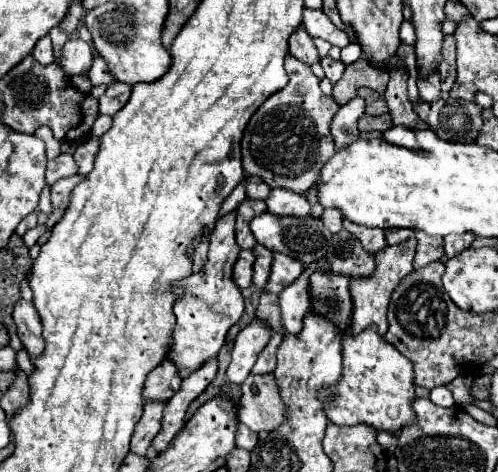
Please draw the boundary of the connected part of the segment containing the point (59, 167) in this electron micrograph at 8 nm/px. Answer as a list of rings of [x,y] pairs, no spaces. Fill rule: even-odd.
[[[62,153],[56,159],[48,161],[48,167],[46,167],[46,183],[48,185],[54,185],[58,179],[64,179],[70,175],[76,175],[76,163],[74,163],[72,155]]]

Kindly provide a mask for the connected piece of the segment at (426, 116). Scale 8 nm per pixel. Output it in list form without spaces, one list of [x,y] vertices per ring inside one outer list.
[[[438,99],[434,103],[418,101],[414,107],[420,119],[424,119],[430,129],[446,141],[462,141],[472,143],[476,141],[476,135],[480,131],[482,115],[476,103],[460,101],[460,99]]]

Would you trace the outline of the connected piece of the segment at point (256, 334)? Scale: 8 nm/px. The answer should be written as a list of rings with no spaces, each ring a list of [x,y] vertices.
[[[254,319],[238,333],[232,349],[232,361],[226,369],[226,377],[230,383],[240,385],[250,375],[250,369],[256,363],[258,353],[266,347],[268,339],[270,331],[262,319]]]

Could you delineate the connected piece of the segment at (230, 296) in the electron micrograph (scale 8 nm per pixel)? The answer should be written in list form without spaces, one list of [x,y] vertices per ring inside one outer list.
[[[232,211],[232,215],[216,223],[214,231],[208,233],[210,251],[204,269],[180,283],[184,295],[174,305],[176,325],[172,331],[172,345],[166,353],[166,359],[178,367],[178,375],[182,379],[188,377],[192,371],[196,371],[200,363],[218,355],[220,347],[224,345],[228,329],[240,319],[244,311],[244,299],[240,295],[240,289],[232,283],[232,263],[236,263],[236,255],[240,253],[240,247],[236,247],[236,239],[234,239],[234,227],[232,227],[234,221],[236,221],[236,213]]]

